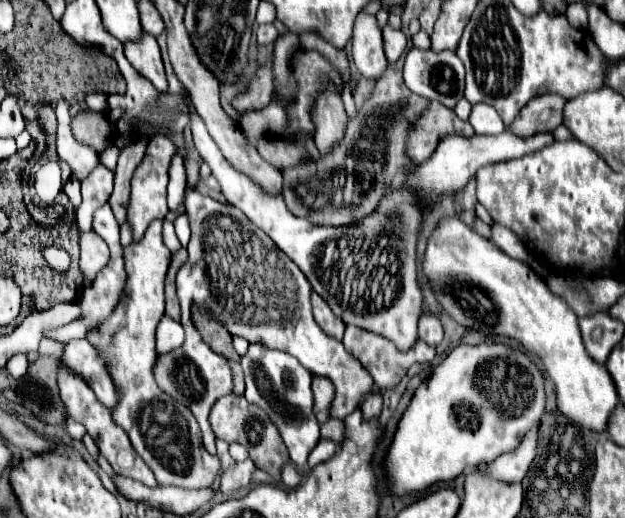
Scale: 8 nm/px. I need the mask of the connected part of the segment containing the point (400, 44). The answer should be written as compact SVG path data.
M387 25L387 27L383 27L383 43L385 43L385 55L387 55L389 63L395 63L407 47L407 37L403 31L391 29Z

